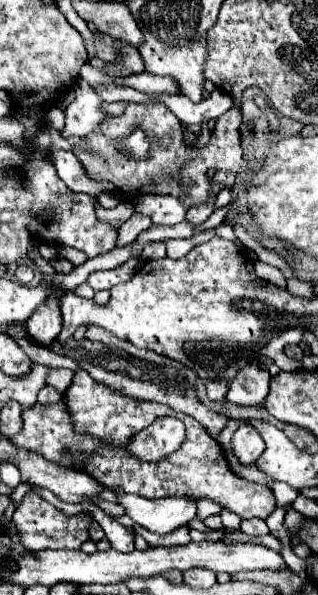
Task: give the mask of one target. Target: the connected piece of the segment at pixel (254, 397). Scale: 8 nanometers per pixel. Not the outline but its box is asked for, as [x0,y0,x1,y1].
[226,365,270,407]

